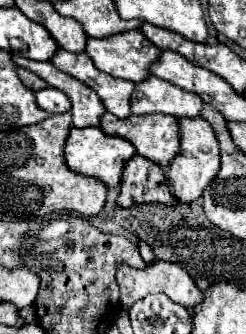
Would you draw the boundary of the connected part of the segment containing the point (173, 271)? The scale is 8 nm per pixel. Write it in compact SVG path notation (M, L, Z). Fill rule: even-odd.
M156 261L150 263L144 269L132 269L128 265L120 265L118 273L116 273L116 281L120 285L120 301L122 301L122 309L132 307L134 301L150 295L150 293L164 293L168 295L172 301L176 301L178 305L184 305L186 309L192 309L194 305L198 305L204 299L204 293L198 289L198 285L194 283L194 279L176 263L166 263L166 261Z

